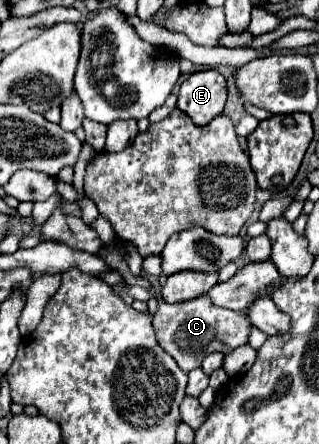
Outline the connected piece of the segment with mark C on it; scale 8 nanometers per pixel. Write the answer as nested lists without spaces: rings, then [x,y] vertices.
[[[106,245],[104,247],[104,255],[102,259],[106,259],[106,263],[110,263],[112,269],[116,269],[128,285],[140,285],[144,287],[152,297],[156,297],[158,301],[158,311],[154,313],[152,325],[156,329],[156,339],[160,343],[160,347],[178,363],[178,367],[188,373],[196,367],[200,367],[202,359],[212,353],[212,351],[220,351],[220,353],[230,353],[234,347],[242,345],[248,341],[248,333],[250,333],[250,321],[246,319],[244,311],[230,311],[230,309],[222,309],[216,307],[214,303],[210,303],[210,299],[196,297],[192,301],[184,301],[184,303],[166,303],[164,297],[148,283],[146,277],[134,277],[122,257],[122,253],[114,247],[114,245]]]

